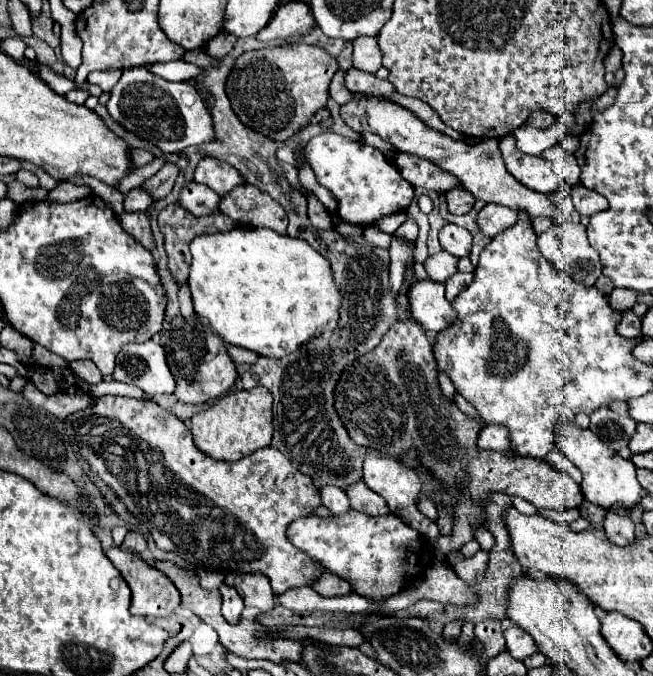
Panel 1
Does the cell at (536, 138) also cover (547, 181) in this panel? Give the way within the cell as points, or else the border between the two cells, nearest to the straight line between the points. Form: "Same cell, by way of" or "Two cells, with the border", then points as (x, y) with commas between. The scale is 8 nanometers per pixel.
Two cells, with the border (511, 135), (512, 138), (514, 138), (515, 145), (517, 146), (517, 149), (519, 149), (519, 151), (527, 153), (527, 155), (542, 156)

